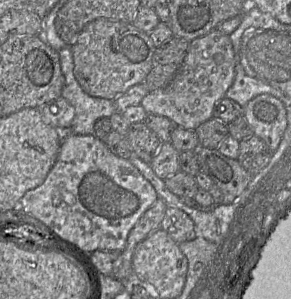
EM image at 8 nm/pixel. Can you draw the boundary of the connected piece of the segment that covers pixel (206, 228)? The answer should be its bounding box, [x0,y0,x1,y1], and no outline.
[128,154,254,243]

